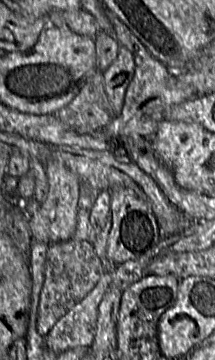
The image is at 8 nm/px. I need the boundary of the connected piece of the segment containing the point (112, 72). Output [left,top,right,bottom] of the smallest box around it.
[102,43,133,114]

